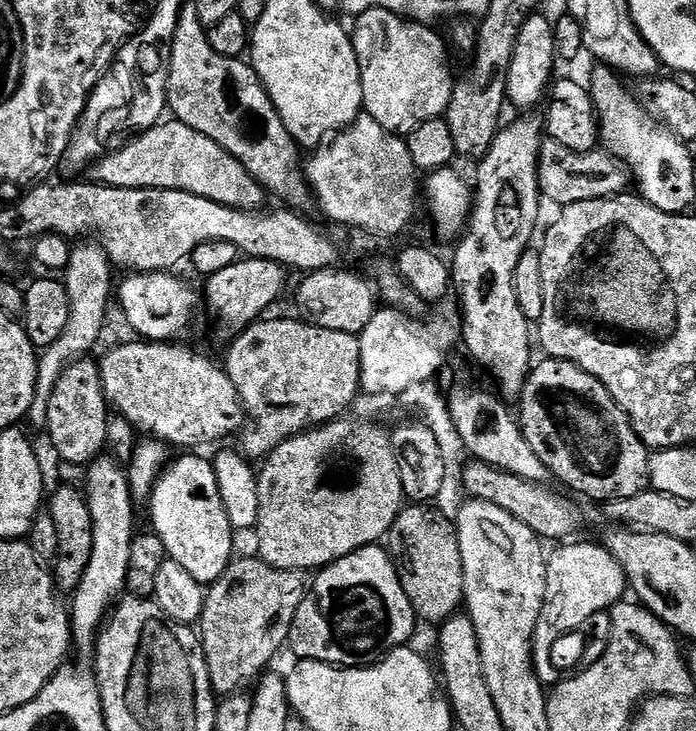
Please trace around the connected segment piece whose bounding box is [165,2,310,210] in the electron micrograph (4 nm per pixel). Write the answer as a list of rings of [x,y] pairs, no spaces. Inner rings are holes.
[[[192,2],[185,3],[178,14],[178,24],[174,30],[168,60],[168,81],[166,82],[167,111],[175,119],[182,121],[190,130],[198,130],[198,134],[206,134],[206,138],[214,138],[222,150],[226,150],[246,169],[252,179],[260,183],[260,187],[281,196],[287,207],[292,210],[304,210],[308,200],[310,204],[310,185],[305,169],[299,164],[301,149],[294,137],[291,137],[283,126],[278,110],[273,106],[267,90],[263,88],[252,65],[243,60],[235,60],[216,49],[208,41],[208,33],[198,20],[198,11]]]

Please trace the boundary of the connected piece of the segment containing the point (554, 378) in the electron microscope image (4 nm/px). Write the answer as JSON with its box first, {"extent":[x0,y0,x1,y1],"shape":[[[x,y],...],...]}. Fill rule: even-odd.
{"extent":[518,360,650,502],"shape":[[[569,360],[541,361],[531,369],[521,390],[518,423],[530,450],[542,458],[549,473],[566,487],[599,502],[634,498],[634,494],[649,491],[650,449],[640,441],[604,383]]]}

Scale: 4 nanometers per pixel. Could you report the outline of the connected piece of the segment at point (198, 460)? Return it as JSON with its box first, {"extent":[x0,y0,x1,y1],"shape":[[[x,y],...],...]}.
{"extent":[151,454,234,585],"shape":[[[184,454],[181,460],[173,459],[163,474],[156,479],[152,491],[151,531],[162,538],[168,559],[178,562],[182,570],[194,574],[198,583],[212,585],[234,559],[232,536],[234,529],[226,518],[222,494],[218,494],[216,469],[211,459],[203,460],[200,454]]]}

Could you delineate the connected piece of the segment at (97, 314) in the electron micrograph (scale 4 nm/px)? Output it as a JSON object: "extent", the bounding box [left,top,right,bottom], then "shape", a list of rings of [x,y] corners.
{"extent":[27,242,114,426],"shape":[[[80,242],[68,253],[68,267],[62,273],[62,283],[68,292],[70,318],[66,318],[66,330],[53,344],[39,353],[36,366],[36,400],[28,411],[27,419],[40,426],[48,422],[48,399],[54,394],[58,378],[74,361],[87,357],[88,352],[100,340],[104,332],[104,323],[108,320],[108,299],[114,296],[114,265],[96,242]]]}

